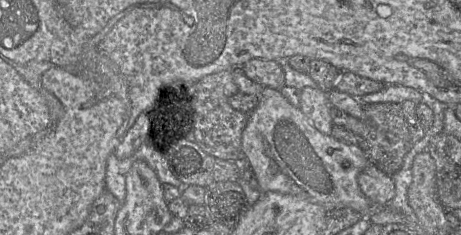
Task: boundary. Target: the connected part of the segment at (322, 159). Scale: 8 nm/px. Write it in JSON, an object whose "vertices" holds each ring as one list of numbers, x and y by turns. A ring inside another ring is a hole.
{"vertices":[[264,87,258,105,248,114,248,121,242,133,244,164,252,168,261,193,279,192,309,199,322,206,327,212,351,208,368,218,376,207,363,194,358,176,370,163,357,145,346,144,318,131,299,107,294,107,279,90]]}

